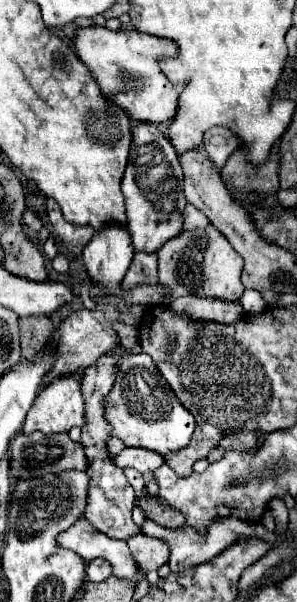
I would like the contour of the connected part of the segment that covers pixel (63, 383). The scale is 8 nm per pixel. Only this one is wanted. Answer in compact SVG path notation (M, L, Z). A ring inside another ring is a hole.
M74 377L56 379L46 389L42 389L26 415L22 433L42 431L48 433L66 433L72 427L84 425L84 399L80 393L80 383Z

